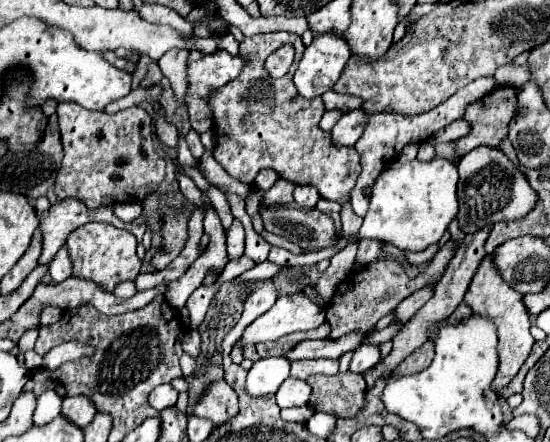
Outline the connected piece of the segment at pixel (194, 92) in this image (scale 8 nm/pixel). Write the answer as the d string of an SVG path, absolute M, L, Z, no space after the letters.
M226 51L214 53L212 57L204 57L200 61L194 61L188 65L188 93L184 97L188 119L194 131L204 133L212 129L214 117L212 109L208 105L208 95L228 81L236 79L236 75L242 71L244 59L232 57Z

